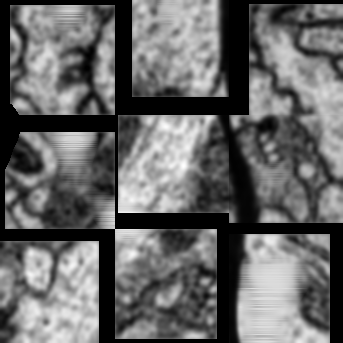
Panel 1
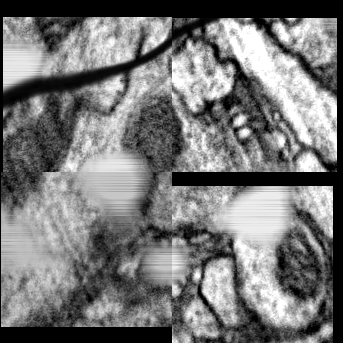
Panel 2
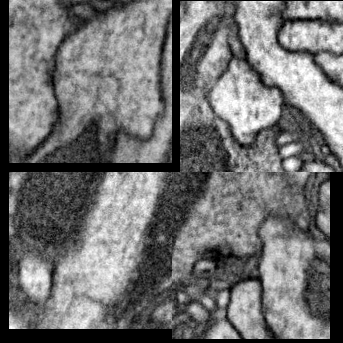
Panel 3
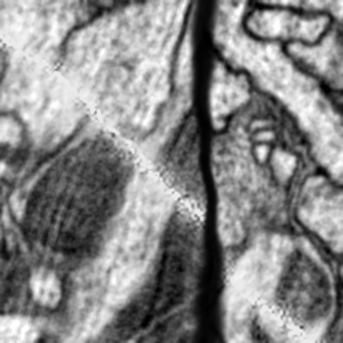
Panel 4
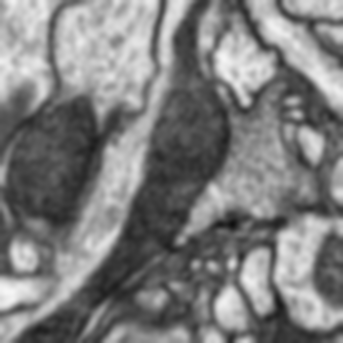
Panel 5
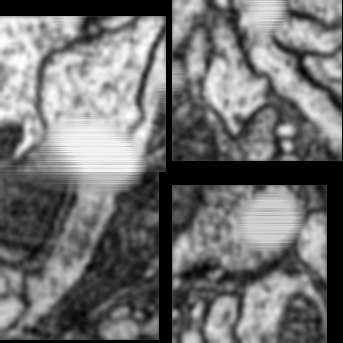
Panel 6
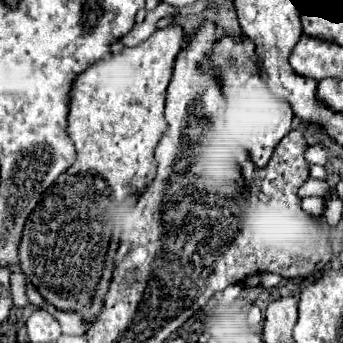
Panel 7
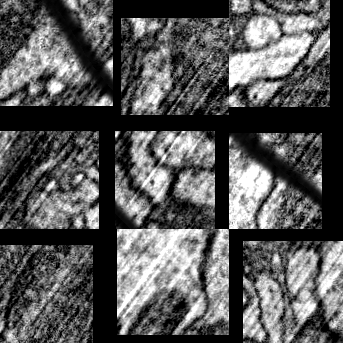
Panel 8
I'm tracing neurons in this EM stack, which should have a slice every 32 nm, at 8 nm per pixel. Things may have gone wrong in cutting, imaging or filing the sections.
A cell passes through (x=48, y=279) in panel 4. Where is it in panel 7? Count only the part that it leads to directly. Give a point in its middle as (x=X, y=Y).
(x=42, y=328)

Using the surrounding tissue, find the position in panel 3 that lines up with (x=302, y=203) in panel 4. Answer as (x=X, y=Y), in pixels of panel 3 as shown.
(x=320, y=210)

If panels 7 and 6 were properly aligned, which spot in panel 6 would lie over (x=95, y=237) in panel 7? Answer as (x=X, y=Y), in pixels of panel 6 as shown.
(x=49, y=198)

